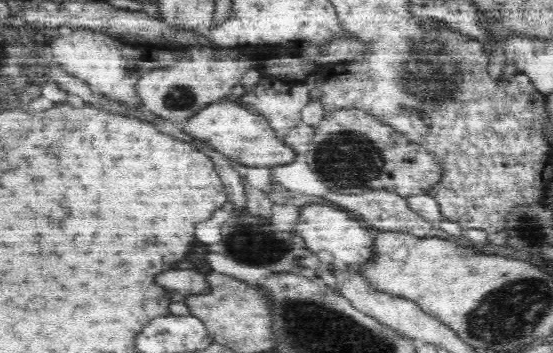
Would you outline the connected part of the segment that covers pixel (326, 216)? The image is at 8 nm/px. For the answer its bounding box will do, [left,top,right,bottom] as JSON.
[292,205,375,266]

